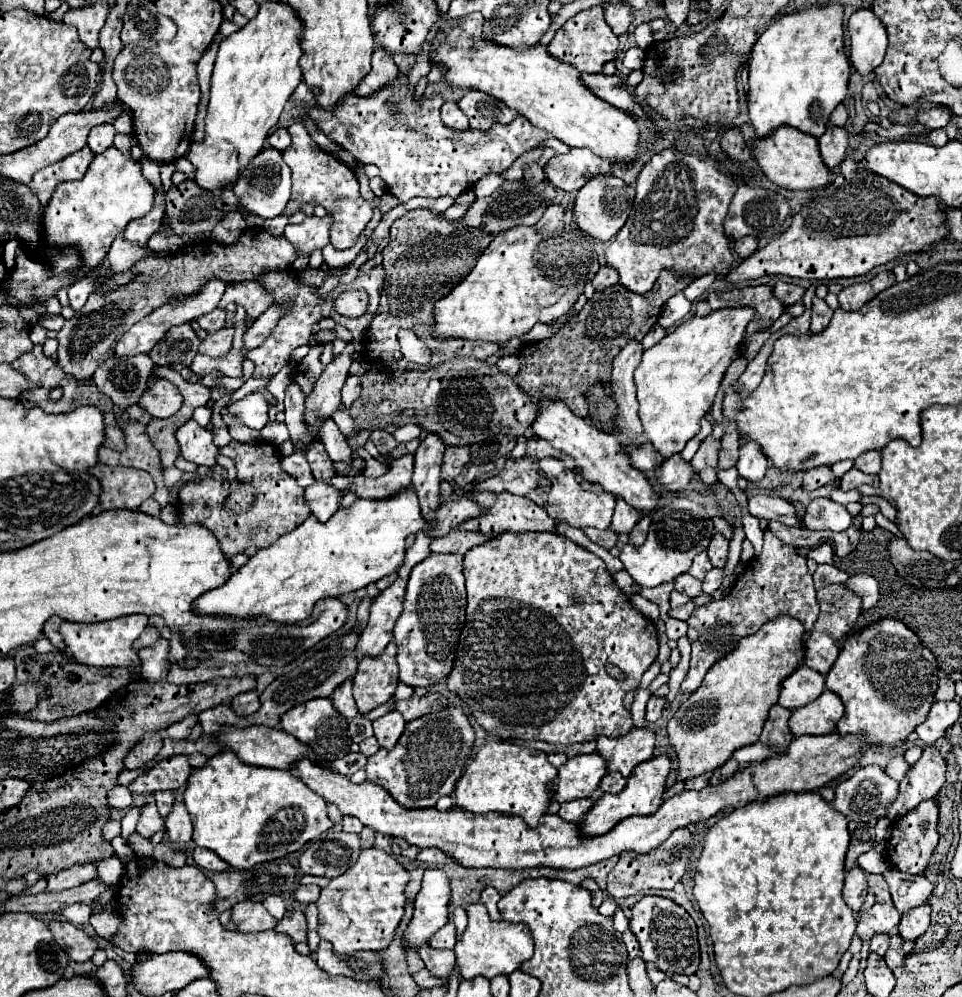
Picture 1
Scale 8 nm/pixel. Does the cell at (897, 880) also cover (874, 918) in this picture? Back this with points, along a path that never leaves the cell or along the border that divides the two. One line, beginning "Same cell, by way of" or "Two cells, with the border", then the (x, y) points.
Two cells, with the border (882, 874), (887, 882), (888, 890), (890, 890), (892, 902), (895, 904), (896, 910), (901, 914)

